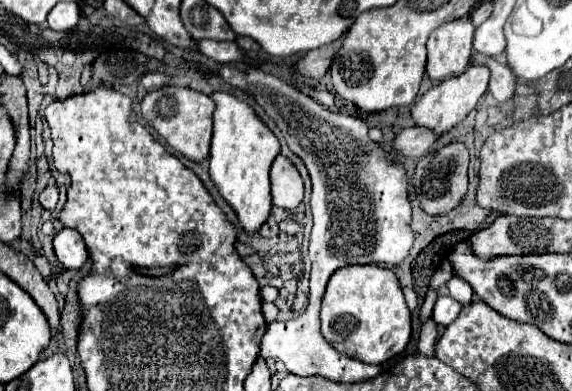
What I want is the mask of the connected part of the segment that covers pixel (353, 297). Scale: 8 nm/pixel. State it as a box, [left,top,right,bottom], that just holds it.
[321,264,411,364]

